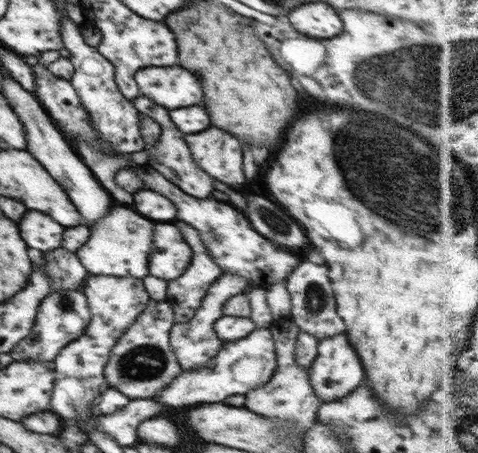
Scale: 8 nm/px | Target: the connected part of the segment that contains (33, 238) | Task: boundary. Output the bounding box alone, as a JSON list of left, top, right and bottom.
[18,212,64,252]

